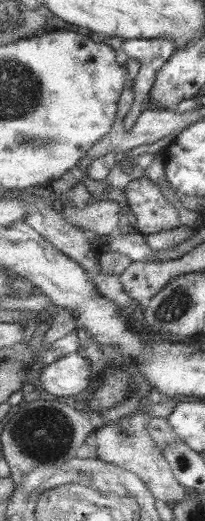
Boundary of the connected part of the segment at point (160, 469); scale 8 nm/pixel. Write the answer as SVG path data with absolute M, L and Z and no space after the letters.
M137 413L132 417L123 417L102 426L97 434L97 454L101 461L121 466L139 476L145 485L149 486L151 495L157 500L180 503L187 498L187 488L178 482L174 468L158 448L155 440L151 439L148 422L153 417L149 413Z

